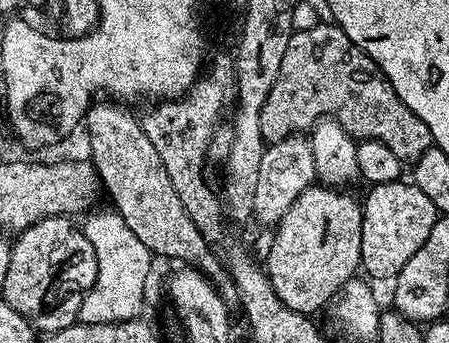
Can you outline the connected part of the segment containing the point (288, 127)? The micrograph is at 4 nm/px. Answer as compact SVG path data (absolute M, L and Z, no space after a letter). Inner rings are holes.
M320 23L308 31L295 31L292 39L288 39L288 48L285 49L284 59L280 63L280 75L276 75L276 83L272 86L272 91L268 91L268 99L264 99L264 111L260 111L260 131L263 139L269 143L279 141L285 137L305 134L314 128L315 123L323 119L340 123L340 127L344 127L344 131L348 131L351 137L358 141L379 141L384 143L384 147L390 148L404 163L412 163L416 159L420 159L420 155L424 155L424 151L432 148L428 123L424 123L424 119L420 119L420 115L416 115L416 111L412 111L412 107L408 107L404 103L404 99L400 99L400 95L396 95L392 83L386 78L384 71L380 71L378 64L367 53L360 51L360 47L356 47L356 43L352 43L352 39L348 39L348 35L344 35L342 28L333 23Z

